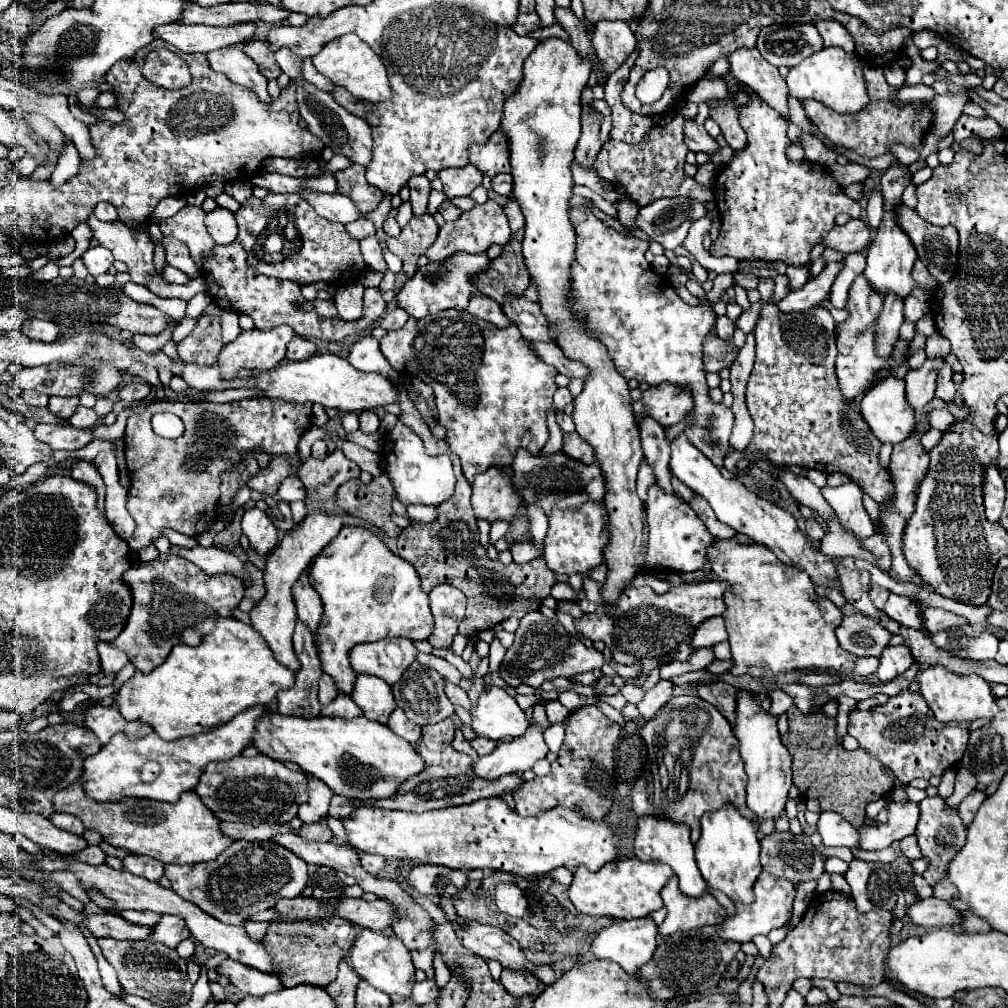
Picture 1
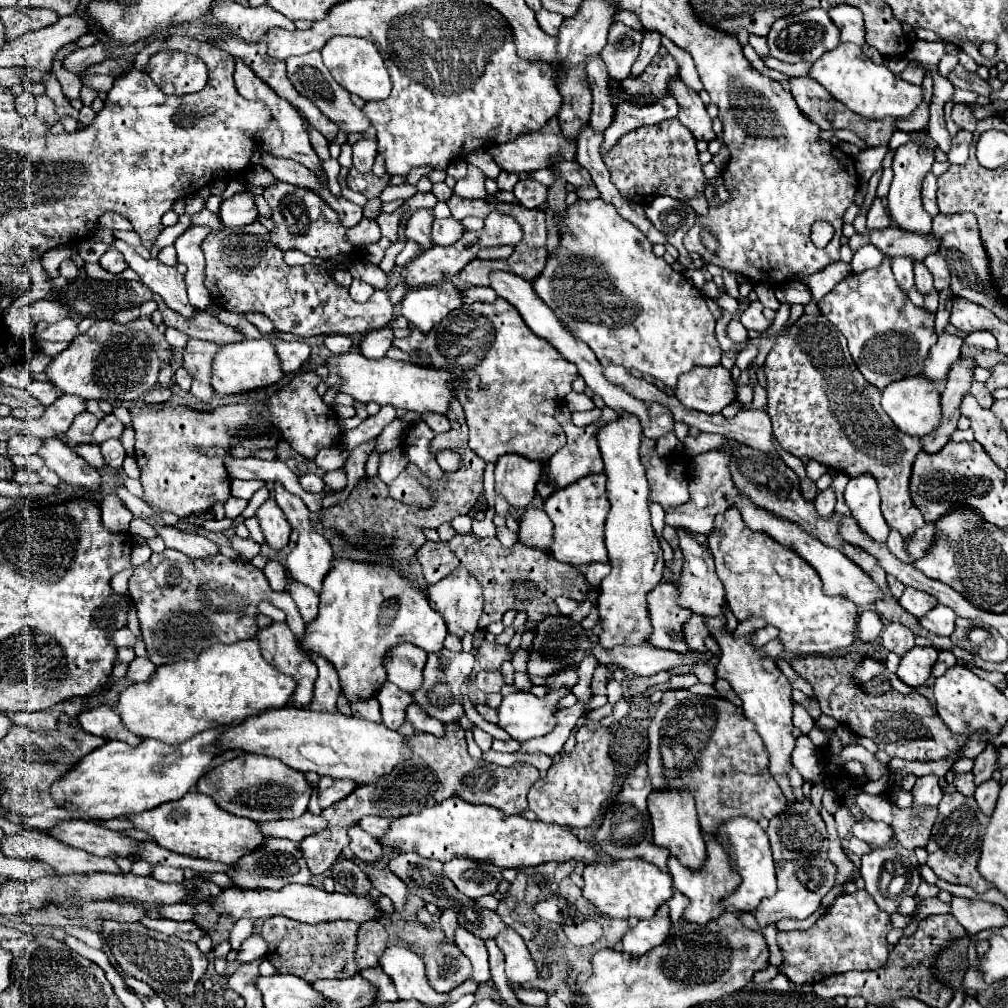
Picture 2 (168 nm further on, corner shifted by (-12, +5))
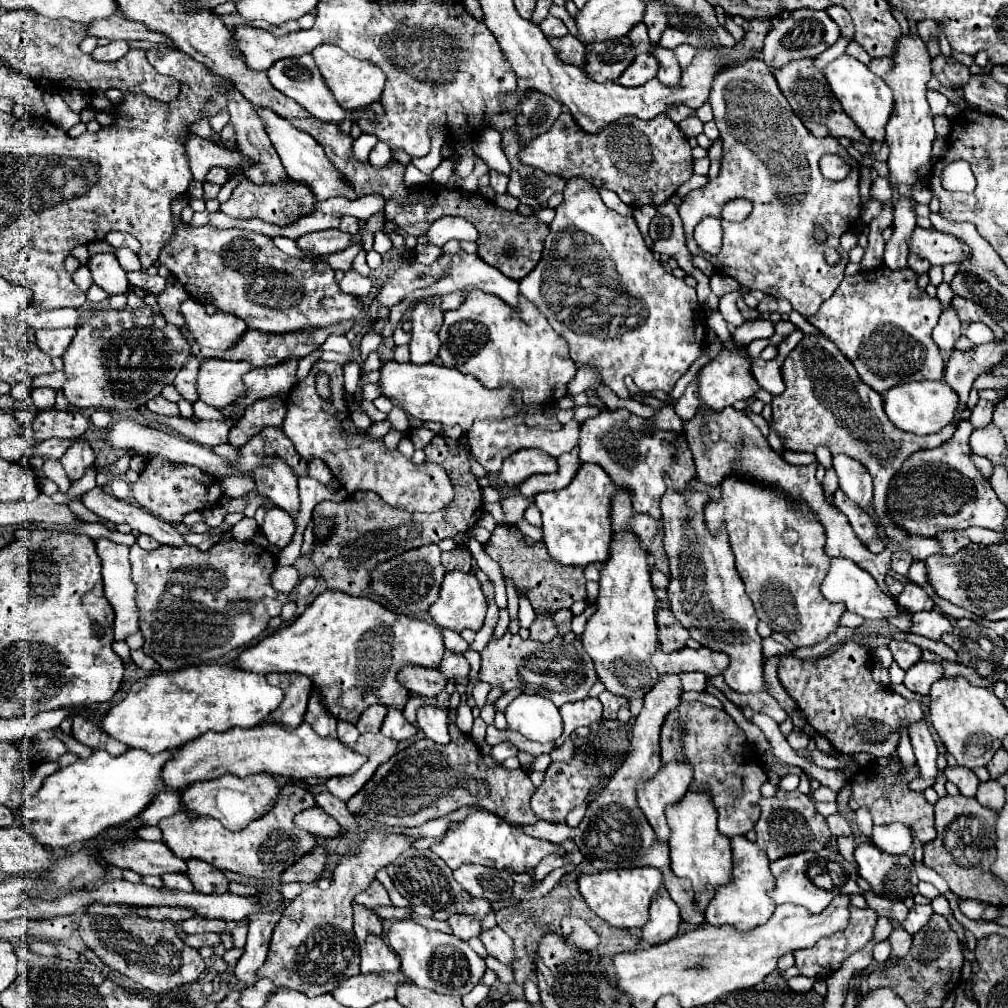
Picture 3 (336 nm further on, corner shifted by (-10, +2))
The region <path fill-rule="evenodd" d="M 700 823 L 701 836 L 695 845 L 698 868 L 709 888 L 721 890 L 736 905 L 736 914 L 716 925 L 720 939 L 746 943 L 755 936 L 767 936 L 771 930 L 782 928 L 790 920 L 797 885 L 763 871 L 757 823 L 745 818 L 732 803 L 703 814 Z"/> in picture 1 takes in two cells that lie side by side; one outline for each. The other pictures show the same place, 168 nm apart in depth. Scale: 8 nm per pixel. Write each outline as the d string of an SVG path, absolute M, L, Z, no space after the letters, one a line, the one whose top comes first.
M732 803L703 814L700 823L701 836L695 845L695 858L709 888L721 890L735 903L752 903L753 885L763 872L757 823L745 818Z
M763 871L753 885L754 900L750 904L735 903L734 916L725 917L722 923L717 924L717 933L721 940L746 943L751 942L755 936L767 936L771 930L782 928L789 922L792 911L792 902L795 900L797 885L793 881L778 878Z

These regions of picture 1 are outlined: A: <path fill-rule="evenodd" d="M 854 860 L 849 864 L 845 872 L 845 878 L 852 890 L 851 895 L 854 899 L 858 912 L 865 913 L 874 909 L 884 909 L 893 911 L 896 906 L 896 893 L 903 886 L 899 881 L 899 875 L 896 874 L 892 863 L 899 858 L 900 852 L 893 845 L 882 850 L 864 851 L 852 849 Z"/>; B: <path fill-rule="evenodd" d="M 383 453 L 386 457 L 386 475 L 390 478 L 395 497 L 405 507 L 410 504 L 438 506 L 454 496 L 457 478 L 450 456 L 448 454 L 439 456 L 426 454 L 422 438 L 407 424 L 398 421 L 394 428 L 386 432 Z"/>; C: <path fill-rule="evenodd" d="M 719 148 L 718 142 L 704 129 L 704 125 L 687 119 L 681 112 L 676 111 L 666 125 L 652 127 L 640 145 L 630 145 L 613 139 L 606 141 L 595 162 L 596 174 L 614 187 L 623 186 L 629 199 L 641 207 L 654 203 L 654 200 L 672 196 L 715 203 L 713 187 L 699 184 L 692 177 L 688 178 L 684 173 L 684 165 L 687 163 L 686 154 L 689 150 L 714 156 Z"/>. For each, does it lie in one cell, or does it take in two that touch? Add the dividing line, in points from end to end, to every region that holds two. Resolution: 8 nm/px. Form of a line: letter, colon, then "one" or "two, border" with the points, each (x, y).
A: two, border (855, 859), (860, 858), (891, 863)
B: one
C: two, border (687, 119), (682, 130), (683, 142), (689, 149)

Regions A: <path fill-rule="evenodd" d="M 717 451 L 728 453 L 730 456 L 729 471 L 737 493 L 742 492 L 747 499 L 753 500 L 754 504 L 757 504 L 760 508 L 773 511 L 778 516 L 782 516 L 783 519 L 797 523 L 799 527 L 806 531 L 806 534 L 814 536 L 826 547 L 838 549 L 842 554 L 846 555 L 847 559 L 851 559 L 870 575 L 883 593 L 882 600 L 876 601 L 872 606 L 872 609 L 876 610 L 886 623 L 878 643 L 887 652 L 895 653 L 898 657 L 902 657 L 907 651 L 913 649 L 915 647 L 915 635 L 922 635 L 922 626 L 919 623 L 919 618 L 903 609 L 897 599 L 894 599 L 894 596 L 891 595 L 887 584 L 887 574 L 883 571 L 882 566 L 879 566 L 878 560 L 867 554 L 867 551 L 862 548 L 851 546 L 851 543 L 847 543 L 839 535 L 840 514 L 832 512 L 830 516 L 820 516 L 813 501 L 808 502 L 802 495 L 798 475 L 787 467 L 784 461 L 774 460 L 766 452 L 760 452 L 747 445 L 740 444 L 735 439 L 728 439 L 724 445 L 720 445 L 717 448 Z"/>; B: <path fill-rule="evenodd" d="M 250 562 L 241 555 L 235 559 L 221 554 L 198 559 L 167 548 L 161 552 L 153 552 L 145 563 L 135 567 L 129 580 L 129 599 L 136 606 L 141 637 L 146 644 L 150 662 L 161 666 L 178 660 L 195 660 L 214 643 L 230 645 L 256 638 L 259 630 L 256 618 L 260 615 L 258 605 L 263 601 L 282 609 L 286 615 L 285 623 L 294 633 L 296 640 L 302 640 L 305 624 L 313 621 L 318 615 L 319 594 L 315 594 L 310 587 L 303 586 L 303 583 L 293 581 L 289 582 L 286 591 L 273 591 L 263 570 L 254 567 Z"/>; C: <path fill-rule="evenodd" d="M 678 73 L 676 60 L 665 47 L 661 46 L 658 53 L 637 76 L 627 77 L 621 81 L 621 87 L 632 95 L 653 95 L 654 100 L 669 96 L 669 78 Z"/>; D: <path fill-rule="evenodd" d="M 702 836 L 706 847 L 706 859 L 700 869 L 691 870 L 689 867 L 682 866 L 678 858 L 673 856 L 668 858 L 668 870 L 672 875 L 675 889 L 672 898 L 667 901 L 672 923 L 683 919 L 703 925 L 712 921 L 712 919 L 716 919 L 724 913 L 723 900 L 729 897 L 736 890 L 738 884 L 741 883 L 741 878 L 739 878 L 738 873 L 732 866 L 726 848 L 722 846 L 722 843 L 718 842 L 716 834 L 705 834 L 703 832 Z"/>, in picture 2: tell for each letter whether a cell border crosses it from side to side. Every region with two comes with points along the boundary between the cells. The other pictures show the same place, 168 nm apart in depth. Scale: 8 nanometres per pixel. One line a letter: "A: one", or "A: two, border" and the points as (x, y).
A: two, border (886, 623), (889, 621), (898, 622), (906, 626), (914, 635)
B: two, border (287, 589), (287, 592), (295, 602), (304, 624)
C: one
D: two, border (675, 890), (679, 890), (688, 899), (688, 904), (682, 913), (682, 918)

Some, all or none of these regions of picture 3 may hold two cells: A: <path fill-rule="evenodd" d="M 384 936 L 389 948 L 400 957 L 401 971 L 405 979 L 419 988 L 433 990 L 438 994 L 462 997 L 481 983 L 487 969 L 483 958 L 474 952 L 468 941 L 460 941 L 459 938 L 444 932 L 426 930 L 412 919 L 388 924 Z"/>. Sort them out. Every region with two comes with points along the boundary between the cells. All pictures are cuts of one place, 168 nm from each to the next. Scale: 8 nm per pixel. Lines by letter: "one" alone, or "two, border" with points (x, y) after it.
A: one

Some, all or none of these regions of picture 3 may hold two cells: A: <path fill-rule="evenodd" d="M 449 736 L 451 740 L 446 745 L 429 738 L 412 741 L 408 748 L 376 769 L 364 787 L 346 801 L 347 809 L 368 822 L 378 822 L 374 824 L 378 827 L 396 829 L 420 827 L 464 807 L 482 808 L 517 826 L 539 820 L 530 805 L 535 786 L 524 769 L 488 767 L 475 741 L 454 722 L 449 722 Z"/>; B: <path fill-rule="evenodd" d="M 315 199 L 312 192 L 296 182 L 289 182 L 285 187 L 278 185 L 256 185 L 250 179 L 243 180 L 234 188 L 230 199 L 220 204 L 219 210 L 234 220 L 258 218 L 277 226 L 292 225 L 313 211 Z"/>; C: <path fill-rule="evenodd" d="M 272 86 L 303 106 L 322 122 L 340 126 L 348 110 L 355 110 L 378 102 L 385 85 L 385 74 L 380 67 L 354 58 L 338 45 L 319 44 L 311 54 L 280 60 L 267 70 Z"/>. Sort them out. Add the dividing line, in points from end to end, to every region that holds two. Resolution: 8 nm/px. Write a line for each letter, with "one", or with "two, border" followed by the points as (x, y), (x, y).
A: one
B: one
C: two, border (311, 54), (321, 73), (323, 82), (333, 96), (348, 109)

